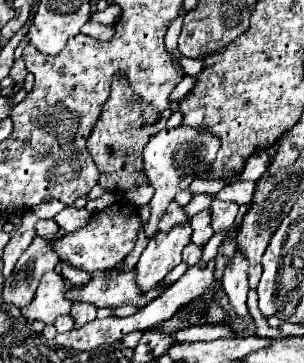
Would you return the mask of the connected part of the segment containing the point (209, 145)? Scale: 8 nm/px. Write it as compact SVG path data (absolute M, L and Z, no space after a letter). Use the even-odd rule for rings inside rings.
M178 125L174 129L162 129L148 141L148 145L144 147L144 169L150 185L154 185L156 189L150 201L150 207L152 207L150 223L144 227L148 237L152 237L158 231L158 219L166 211L174 195L182 189L188 189L188 185L196 177L200 177L208 165L214 163L218 149L220 149L220 139L216 135L210 135L210 131L202 131L196 127L186 127L186 125Z

